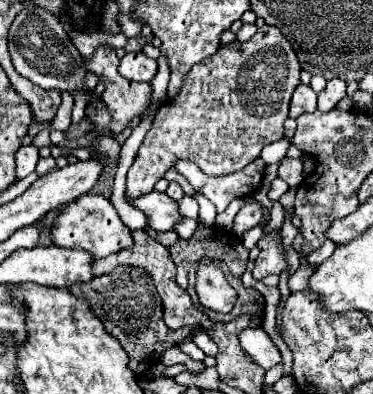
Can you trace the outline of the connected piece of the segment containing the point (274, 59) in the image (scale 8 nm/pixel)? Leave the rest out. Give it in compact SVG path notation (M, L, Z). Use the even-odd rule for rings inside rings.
M269 24L261 26L251 40L223 44L217 54L195 64L185 76L181 92L175 96L175 100L167 100L159 106L137 158L127 172L125 198L135 200L151 192L177 160L191 160L209 176L231 174L253 162L261 154L263 146L283 138L283 122L289 112L291 94L299 84L299 72L301 66L291 44L279 32L279 28Z

